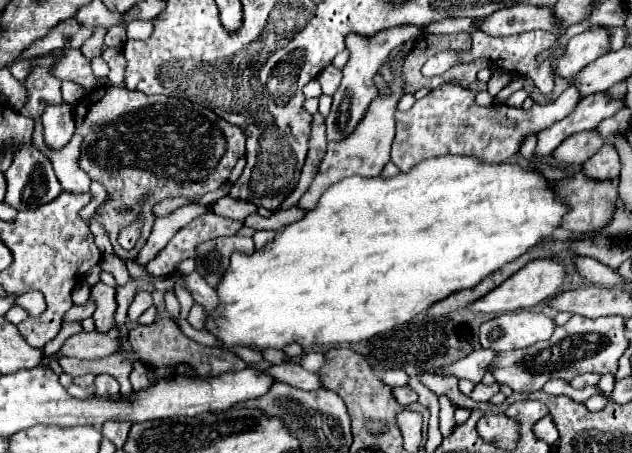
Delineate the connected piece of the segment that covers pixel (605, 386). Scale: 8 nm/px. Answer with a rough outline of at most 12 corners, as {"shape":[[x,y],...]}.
{"shape":[[612,374],[601,376],[598,390],[604,398],[610,400],[615,385]]}

